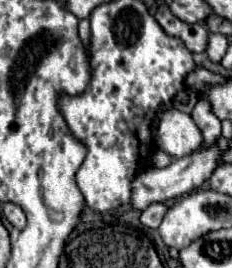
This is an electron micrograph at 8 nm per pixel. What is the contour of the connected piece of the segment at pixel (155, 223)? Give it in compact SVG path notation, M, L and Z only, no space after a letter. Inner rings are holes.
M150 204L150 206L142 212L140 222L146 224L146 226L150 226L150 228L158 228L160 222L162 222L162 218L164 218L164 214L166 214L166 210L168 210L166 204Z

